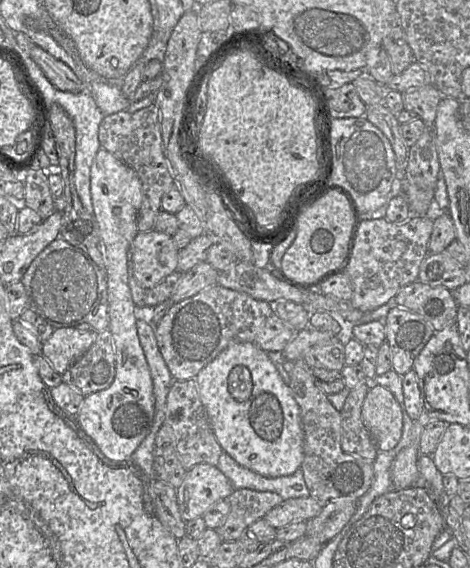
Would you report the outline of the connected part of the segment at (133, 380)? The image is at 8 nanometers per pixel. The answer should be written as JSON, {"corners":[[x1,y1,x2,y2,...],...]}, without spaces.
{"corners":[[100,149,90,172,93,212,104,246,105,280,109,327,115,352,115,377,111,385,84,397,77,421,85,435,113,462,129,462,148,434,154,415,153,384,140,345,136,321,138,308,128,286,127,262,134,238,139,233,137,216,142,203,142,186,137,173,105,149]]}

